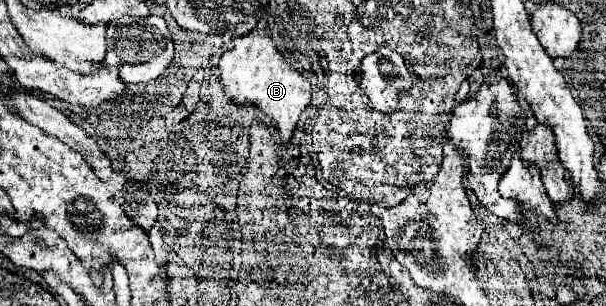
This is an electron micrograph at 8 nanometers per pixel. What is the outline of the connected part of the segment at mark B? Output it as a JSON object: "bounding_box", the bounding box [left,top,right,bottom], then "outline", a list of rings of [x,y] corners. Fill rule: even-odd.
{"bounding_box":[219,21,311,143],"outline":[[[261,21],[257,27],[243,37],[235,37],[235,49],[223,53],[219,61],[219,83],[233,97],[235,105],[255,105],[263,115],[277,127],[281,139],[287,143],[295,131],[301,111],[311,103],[311,85],[305,77],[295,71],[281,53],[277,53],[267,23]]]}

